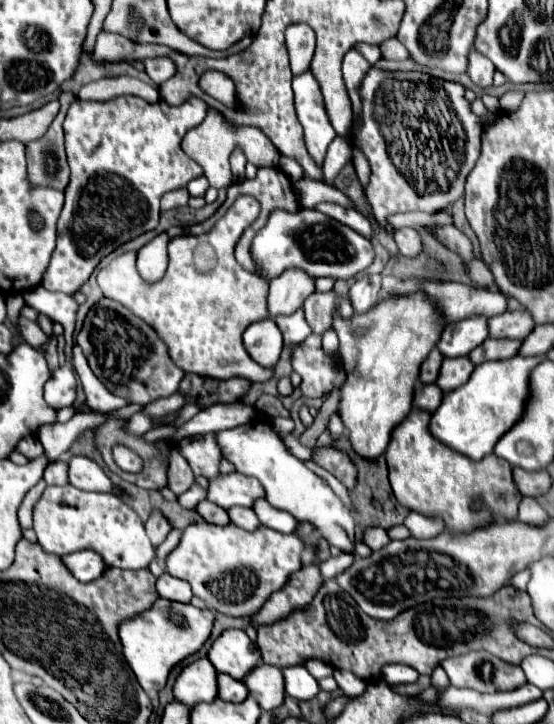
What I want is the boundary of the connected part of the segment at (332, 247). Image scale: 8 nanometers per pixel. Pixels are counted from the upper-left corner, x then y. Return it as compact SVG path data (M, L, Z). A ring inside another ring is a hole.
M301 208L297 214L273 212L265 228L257 234L251 248L257 270L265 280L279 276L287 268L301 268L309 272L313 278L331 276L349 280L359 272L367 270L375 260L373 242L345 224L335 222L333 218L317 212Z

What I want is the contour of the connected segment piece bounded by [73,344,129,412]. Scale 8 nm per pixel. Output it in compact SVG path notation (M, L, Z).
M75 344L73 346L73 366L75 366L75 372L79 374L81 378L81 384L83 392L85 392L85 404L93 410L93 412L113 412L113 410L119 410L123 406L127 406L129 402L121 396L115 396L111 394L101 382L99 378L91 372L81 348Z

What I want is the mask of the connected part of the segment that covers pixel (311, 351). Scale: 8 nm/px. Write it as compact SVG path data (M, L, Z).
M311 334L291 350L291 366L303 376L301 392L307 398L329 396L335 388L341 388L347 378L343 358L337 354L325 354L317 334Z

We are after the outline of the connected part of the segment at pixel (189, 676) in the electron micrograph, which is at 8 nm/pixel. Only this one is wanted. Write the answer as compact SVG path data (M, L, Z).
M207 658L191 662L179 674L175 688L175 700L195 706L199 702L211 702L217 698L217 670Z

